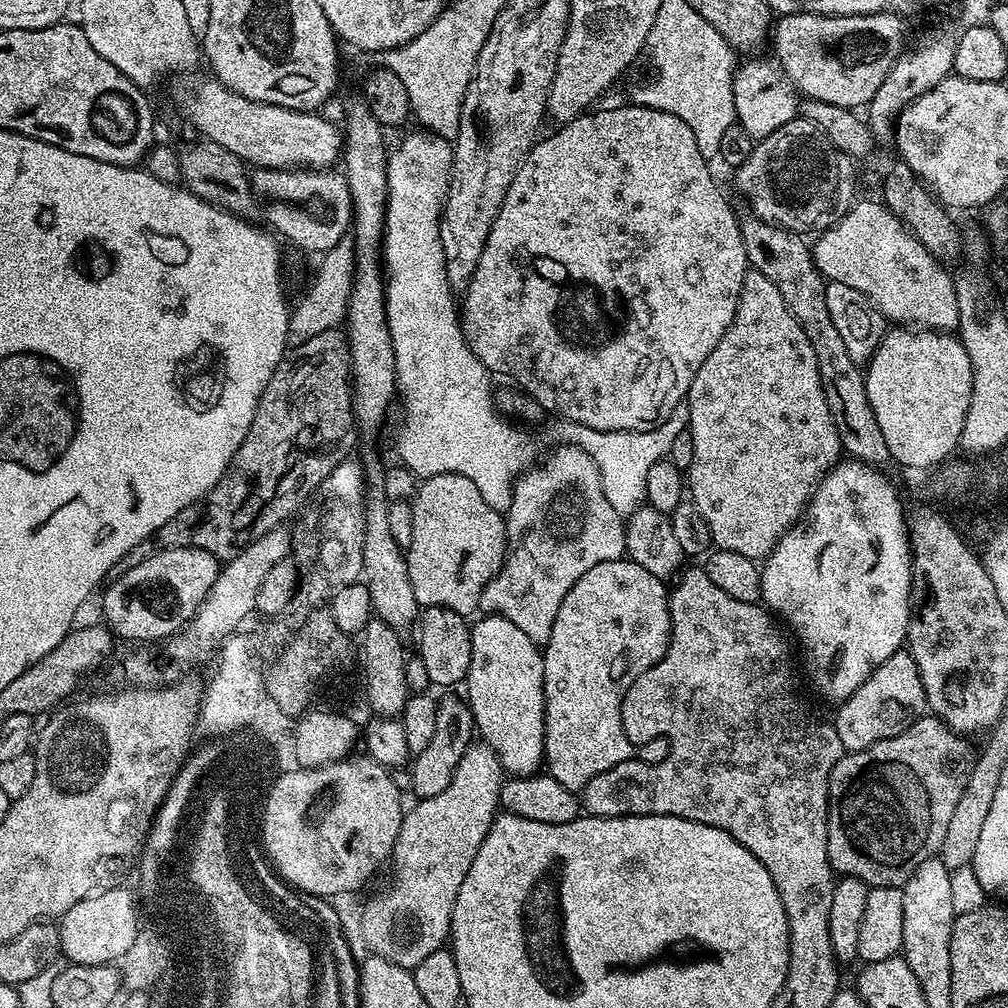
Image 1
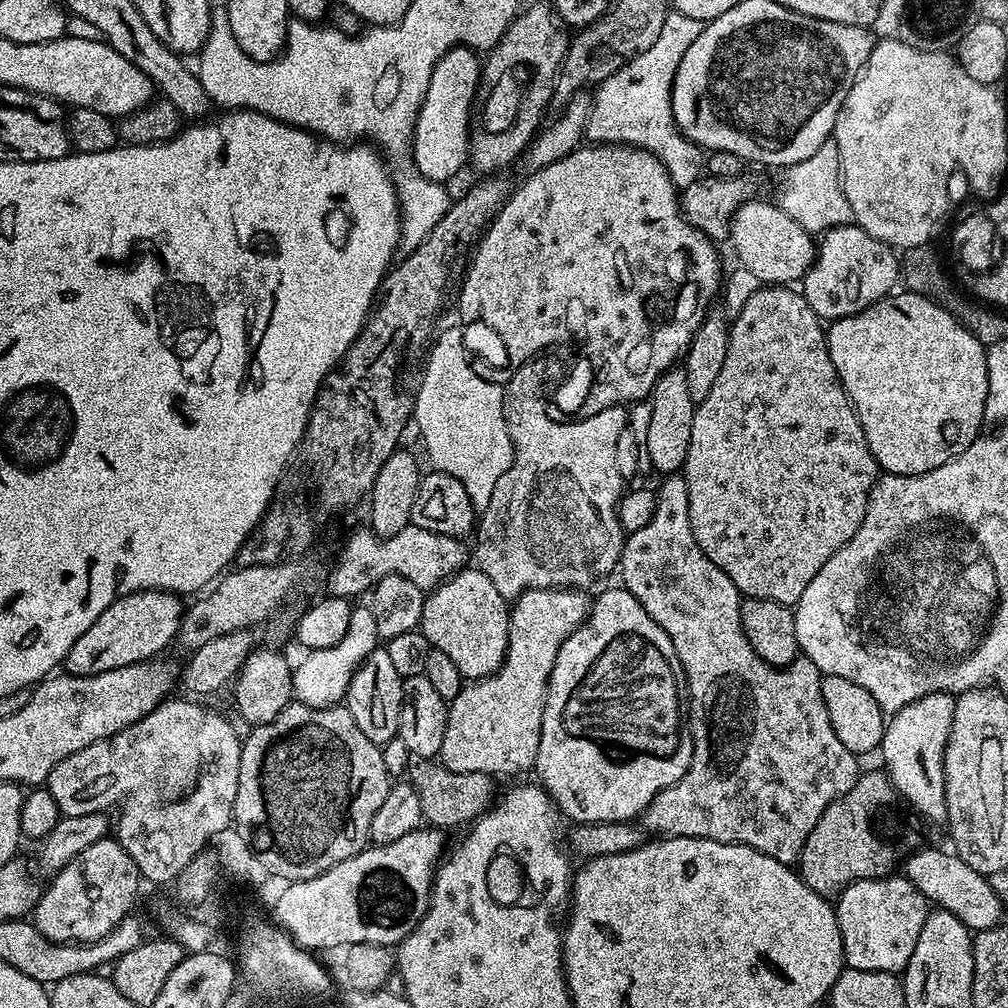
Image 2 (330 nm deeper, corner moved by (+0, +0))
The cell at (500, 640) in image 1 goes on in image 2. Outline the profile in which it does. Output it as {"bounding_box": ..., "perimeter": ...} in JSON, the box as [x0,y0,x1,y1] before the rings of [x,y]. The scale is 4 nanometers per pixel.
{"bounding_box":[419,566,509,682],"perimeter":[[[475,566],[465,567],[425,595],[419,631],[431,647],[447,654],[465,681],[475,682],[500,669],[508,649],[509,601]]]}

